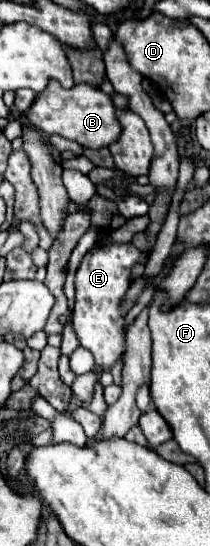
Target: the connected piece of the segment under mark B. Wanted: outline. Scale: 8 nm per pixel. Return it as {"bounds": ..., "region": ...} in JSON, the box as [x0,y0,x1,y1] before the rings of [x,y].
{"bounds":[26,80,120,148],"region":[[[50,80],[48,86],[36,96],[36,102],[30,106],[30,110],[26,112],[26,120],[32,128],[46,136],[60,134],[86,148],[108,146],[120,134],[120,126],[110,96],[106,96],[102,90],[96,90],[90,84],[62,88],[56,80]]]}

